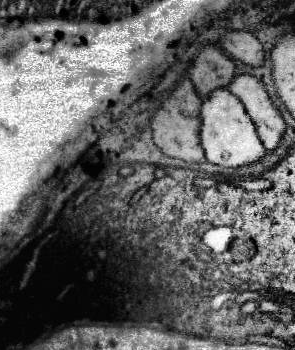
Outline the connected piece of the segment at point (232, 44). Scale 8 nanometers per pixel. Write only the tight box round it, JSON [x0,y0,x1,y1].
[222,32,266,66]

